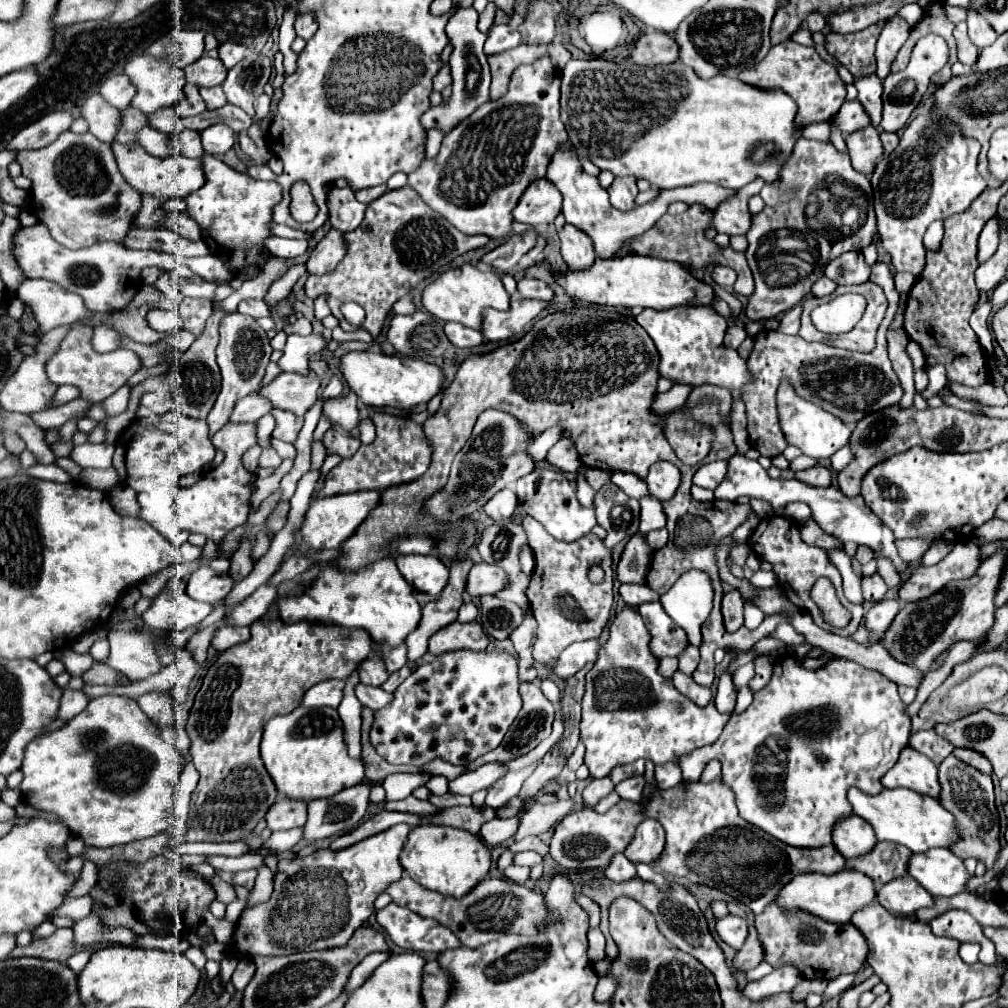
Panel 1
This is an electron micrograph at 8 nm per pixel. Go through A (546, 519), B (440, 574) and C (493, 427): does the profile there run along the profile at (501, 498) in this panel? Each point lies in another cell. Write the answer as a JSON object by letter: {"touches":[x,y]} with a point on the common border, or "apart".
{"A":{"touches":[516,496]},"B":"apart","C":{"touches":[494,494]}}

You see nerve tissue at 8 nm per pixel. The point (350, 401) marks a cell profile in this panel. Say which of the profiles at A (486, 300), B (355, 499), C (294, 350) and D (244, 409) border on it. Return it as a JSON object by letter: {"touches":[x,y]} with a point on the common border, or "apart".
{"A":"apart","B":"apart","C":"apart","D":"apart"}

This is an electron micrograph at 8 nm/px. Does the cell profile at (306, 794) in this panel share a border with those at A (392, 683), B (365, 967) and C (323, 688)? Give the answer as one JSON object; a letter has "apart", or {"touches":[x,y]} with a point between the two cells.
{"A":"apart","B":"apart","C":{"touches":[318,707]}}

